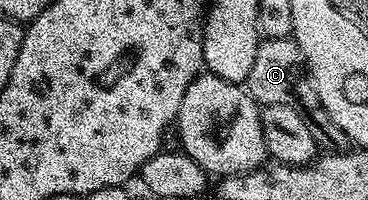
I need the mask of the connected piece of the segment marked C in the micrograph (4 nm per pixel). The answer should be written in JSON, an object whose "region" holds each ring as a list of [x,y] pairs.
{"region":[[[263,38],[258,44],[252,73],[248,73],[244,86],[259,105],[289,105],[291,109],[296,109],[296,113],[300,113],[304,125],[308,125],[308,130],[311,131],[312,137],[316,137],[323,152],[351,150],[350,138],[340,130],[336,121],[332,121],[332,117],[328,117],[324,105],[320,105],[320,97],[308,78],[306,59],[293,38]]]}

